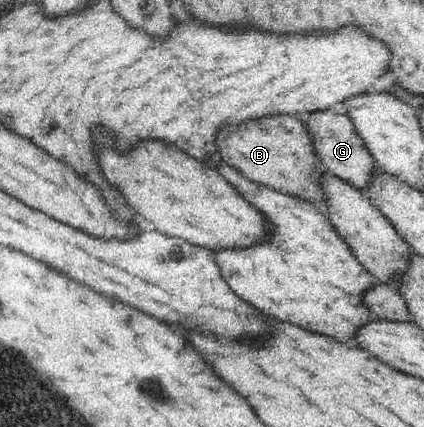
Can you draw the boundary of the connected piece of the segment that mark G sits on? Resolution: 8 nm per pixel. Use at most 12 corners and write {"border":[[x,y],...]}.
{"border":[[340,109],[305,126],[323,168],[365,189],[380,167]]}

